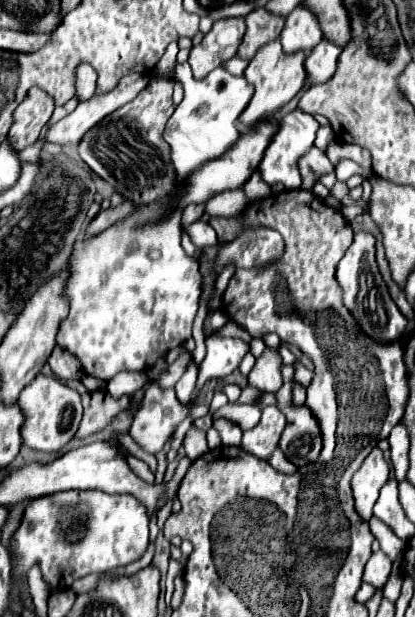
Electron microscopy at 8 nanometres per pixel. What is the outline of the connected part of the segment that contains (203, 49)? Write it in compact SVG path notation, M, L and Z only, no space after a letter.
M221 19L221 23L213 23L213 29L203 37L203 41L191 49L189 65L193 69L193 75L205 77L209 75L209 71L221 67L225 61L235 57L243 33L243 19Z

